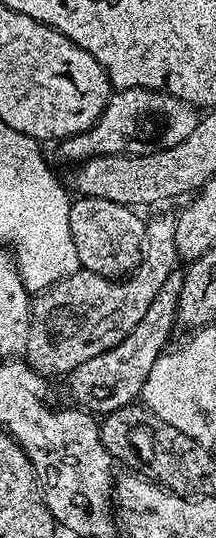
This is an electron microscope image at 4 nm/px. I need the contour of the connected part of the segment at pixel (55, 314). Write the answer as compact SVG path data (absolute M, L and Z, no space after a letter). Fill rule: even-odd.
M157 215L145 225L145 247L141 250L139 265L131 274L120 279L104 279L84 269L61 279L58 283L46 286L41 296L32 300L31 333L27 337L27 349L23 356L34 371L40 375L68 376L75 365L99 357L107 349L119 345L139 325L146 315L151 300L167 277L178 270L179 260L175 249L176 218L170 215Z

